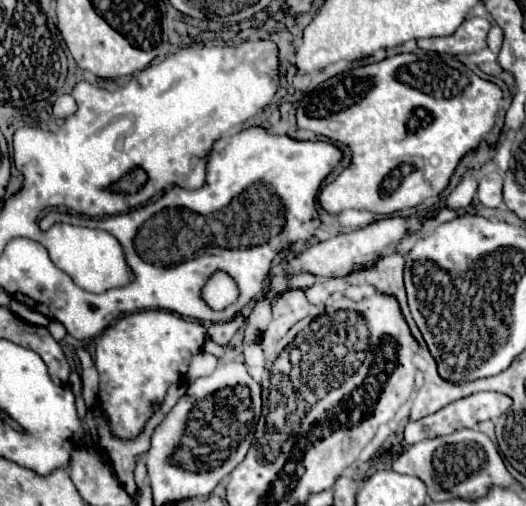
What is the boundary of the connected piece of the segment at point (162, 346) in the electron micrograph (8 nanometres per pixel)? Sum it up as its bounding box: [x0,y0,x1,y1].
[95,309,207,439]

